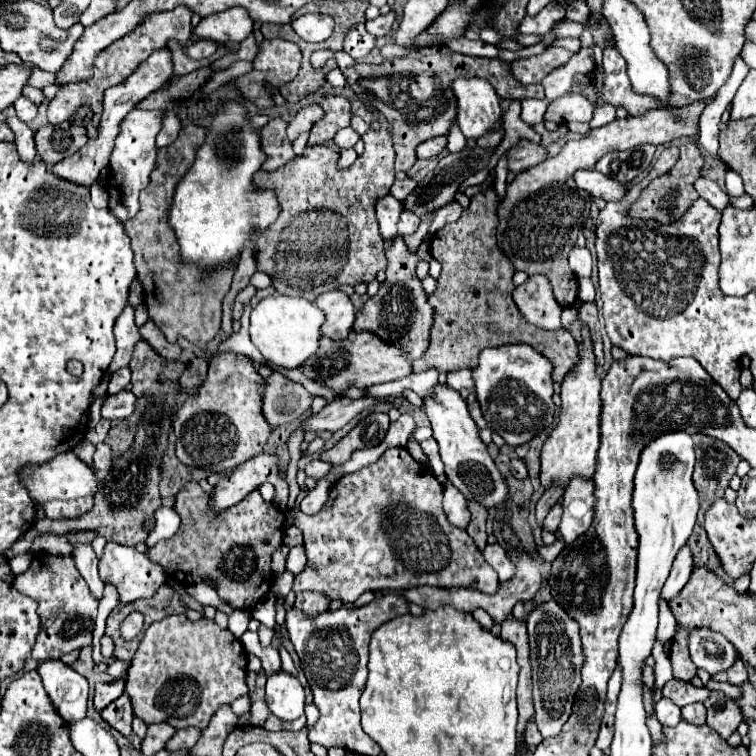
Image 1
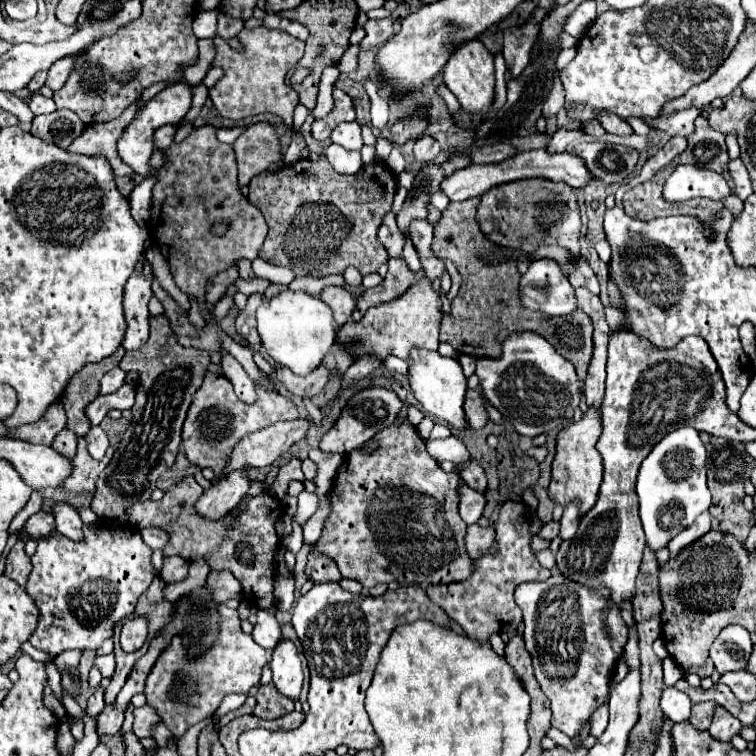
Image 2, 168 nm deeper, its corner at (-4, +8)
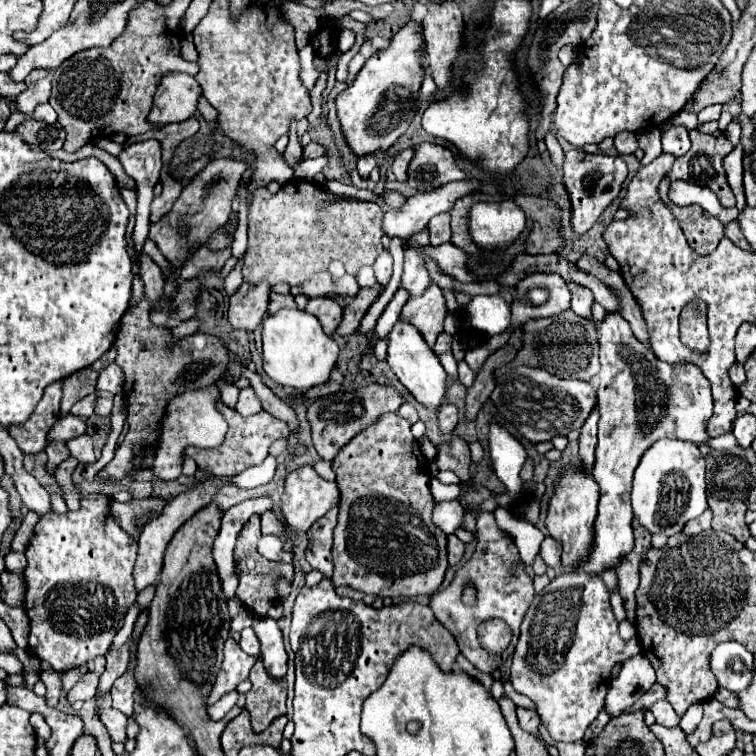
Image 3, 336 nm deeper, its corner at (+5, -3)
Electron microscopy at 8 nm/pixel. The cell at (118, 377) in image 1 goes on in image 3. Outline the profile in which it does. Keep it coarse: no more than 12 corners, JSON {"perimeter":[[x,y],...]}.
{"perimeter":[[95,394],[73,404],[69,414],[89,418],[95,406]]}

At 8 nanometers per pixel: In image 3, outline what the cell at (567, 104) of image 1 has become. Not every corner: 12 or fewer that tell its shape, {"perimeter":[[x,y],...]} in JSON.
{"perimeter":[[631,132],[615,136],[615,148],[621,154],[633,154],[639,148]]}

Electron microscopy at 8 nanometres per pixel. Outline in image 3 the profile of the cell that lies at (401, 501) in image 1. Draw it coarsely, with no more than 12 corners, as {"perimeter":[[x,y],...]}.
{"perimeter":[[383,414],[331,462],[335,586],[433,594],[429,460]]}

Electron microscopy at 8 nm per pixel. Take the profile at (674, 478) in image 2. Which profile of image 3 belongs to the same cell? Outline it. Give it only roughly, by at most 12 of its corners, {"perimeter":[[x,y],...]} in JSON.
{"perimeter":[[657,440],[633,480],[633,512],[673,536],[707,510],[705,456]]}

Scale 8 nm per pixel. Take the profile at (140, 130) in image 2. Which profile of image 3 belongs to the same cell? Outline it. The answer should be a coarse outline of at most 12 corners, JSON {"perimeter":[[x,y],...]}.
{"perimeter":[[169,72],[157,86],[149,120],[159,126],[195,114],[201,88]]}

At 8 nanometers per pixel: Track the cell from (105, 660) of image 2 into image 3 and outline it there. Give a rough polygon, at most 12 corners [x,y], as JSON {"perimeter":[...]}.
{"perimeter":[[87,672],[67,692],[71,702],[95,696],[99,676]]}

